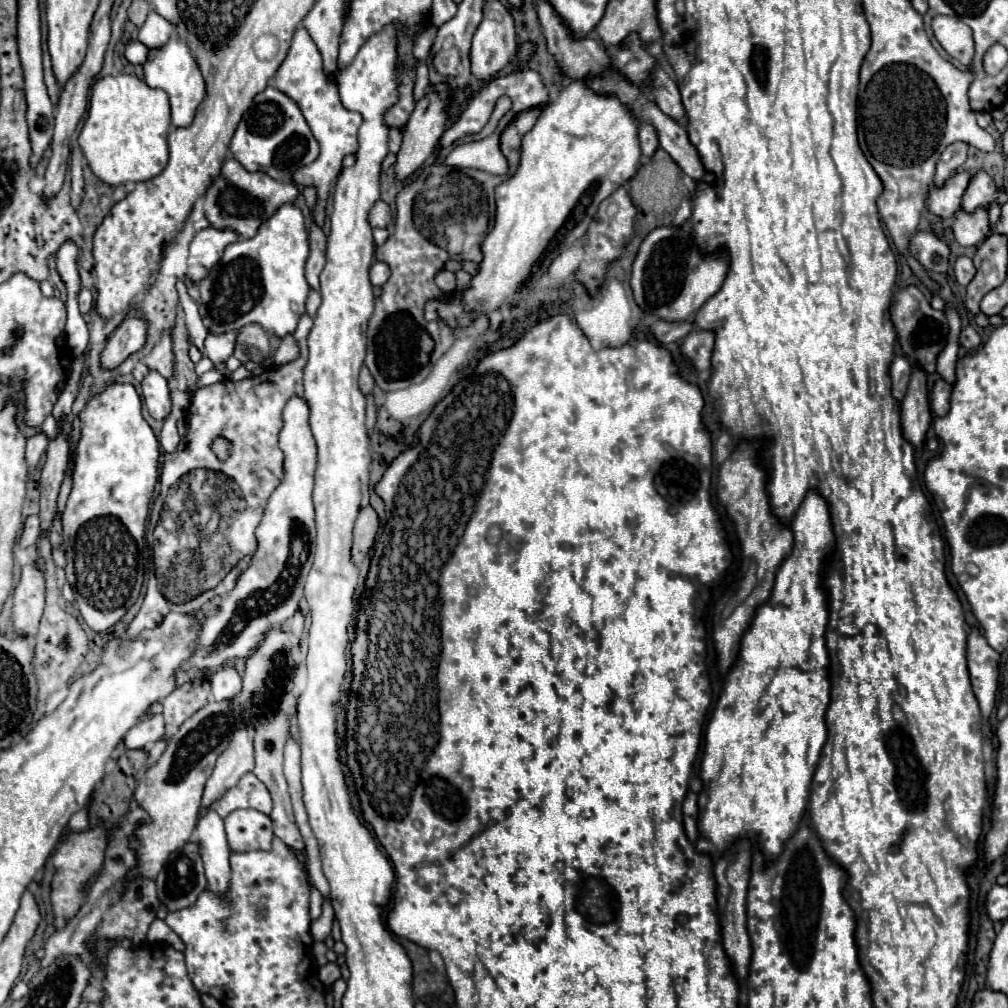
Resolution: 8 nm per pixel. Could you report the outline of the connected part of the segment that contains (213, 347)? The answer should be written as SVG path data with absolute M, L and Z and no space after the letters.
M226 332L226 334L208 334L206 344L204 344L204 354L212 360L214 368L228 376L226 370L226 360L232 356L234 350L234 340L236 332Z

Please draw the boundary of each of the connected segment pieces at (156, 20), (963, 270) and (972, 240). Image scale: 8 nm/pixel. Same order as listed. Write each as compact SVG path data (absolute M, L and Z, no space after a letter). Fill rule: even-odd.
M150 12L146 22L142 24L140 28L140 34L138 34L138 40L156 50L156 48L164 48L164 44L172 38L172 24L166 22L162 16L158 16L156 12Z
M960 256L956 260L956 264L954 264L954 276L956 276L956 280L962 286L966 286L974 278L974 272L976 272L976 268L974 268L974 264L972 264L972 260L968 256Z
M980 206L974 212L958 210L954 214L952 230L954 230L954 238L960 246L978 246L990 234L988 208Z

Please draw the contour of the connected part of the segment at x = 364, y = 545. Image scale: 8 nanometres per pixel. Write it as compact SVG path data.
M372 506L362 508L354 526L354 544L352 544L352 556L356 564L360 564L370 554L378 530L380 530L378 512Z

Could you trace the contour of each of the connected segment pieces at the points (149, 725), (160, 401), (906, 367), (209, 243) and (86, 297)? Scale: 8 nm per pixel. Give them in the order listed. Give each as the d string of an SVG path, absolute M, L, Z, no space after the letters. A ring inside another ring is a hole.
M154 716L150 720L140 720L134 728L130 728L130 732L124 736L124 744L130 750L144 748L146 744L160 740L162 734L164 734L164 718Z
M150 372L142 380L142 396L146 402L146 408L154 420L164 420L170 416L170 392L168 382L158 374Z
M896 356L892 366L890 366L890 376L892 376L892 396L896 400L904 400L908 380L910 380L910 362L906 356Z
M204 228L200 230L192 244L190 244L190 256L188 256L188 272L186 276L194 282L202 280L220 258L228 244L234 244L240 236L234 230L218 230L218 228Z
M82 288L80 294L78 294L78 304L80 304L80 312L86 314L86 312L92 308L92 304L94 304L94 296L92 296L92 292L86 290L86 288Z

